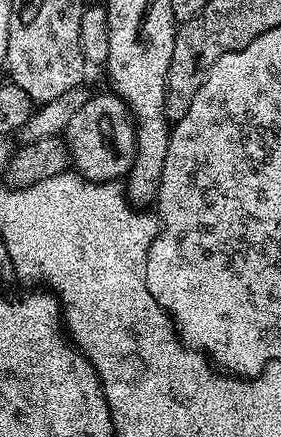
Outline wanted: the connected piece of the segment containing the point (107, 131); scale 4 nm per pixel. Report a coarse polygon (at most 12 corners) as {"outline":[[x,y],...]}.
{"outline":[[94,94],[63,133],[76,174],[124,180],[137,152],[133,114]]}

